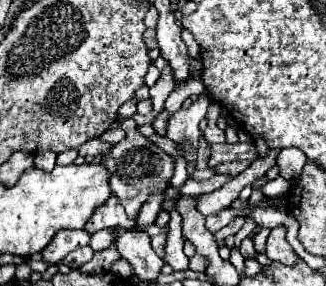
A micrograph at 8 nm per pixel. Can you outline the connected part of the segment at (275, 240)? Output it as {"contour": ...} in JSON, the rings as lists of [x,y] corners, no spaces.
{"contour":[[[277,226],[271,230],[271,234],[267,238],[267,256],[281,264],[295,264],[297,252],[285,240],[285,232],[287,232],[285,226]]]}

